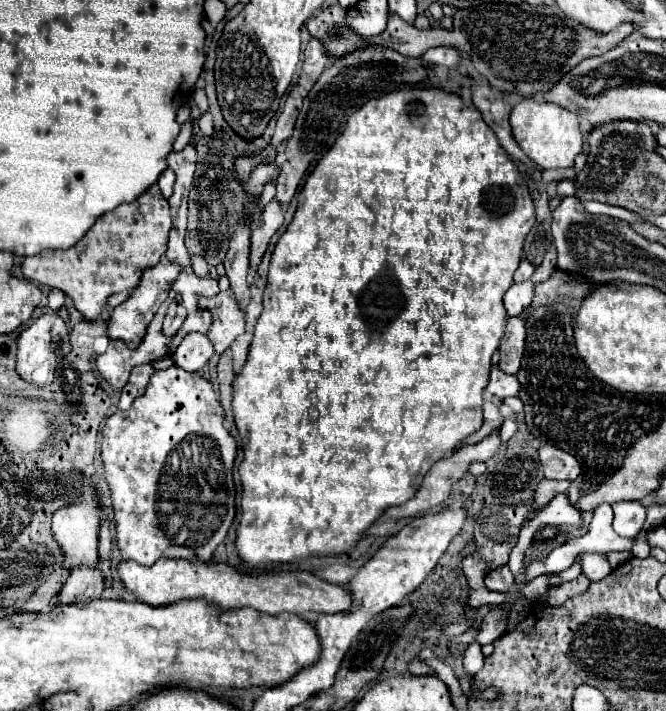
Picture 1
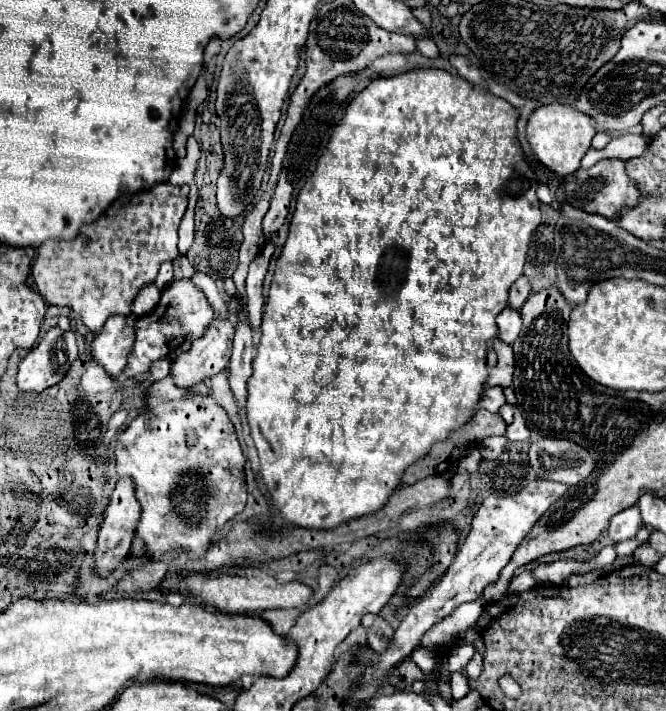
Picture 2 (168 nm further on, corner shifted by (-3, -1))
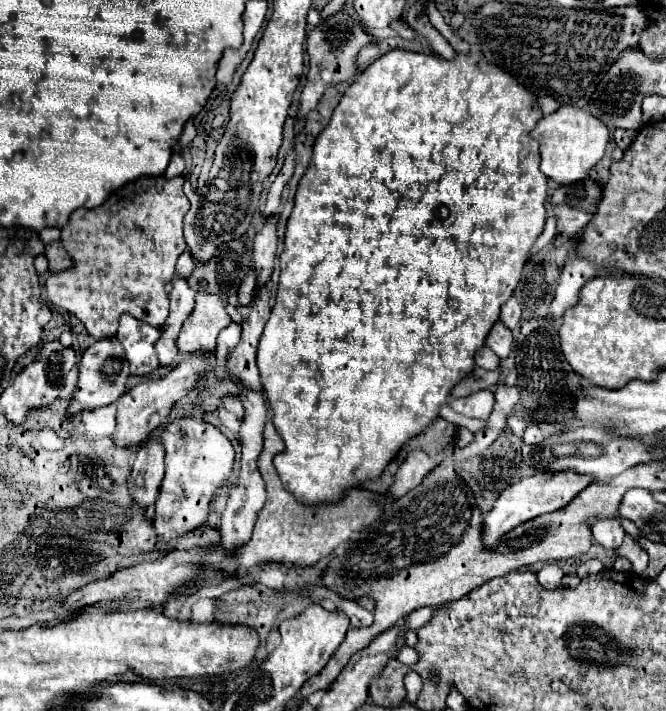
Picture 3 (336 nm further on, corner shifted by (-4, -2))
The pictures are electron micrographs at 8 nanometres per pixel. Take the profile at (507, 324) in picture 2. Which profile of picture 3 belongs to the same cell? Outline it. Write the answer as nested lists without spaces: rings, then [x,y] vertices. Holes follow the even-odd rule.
[[[500,321],[494,323],[492,331],[490,331],[488,337],[486,337],[486,345],[488,345],[498,357],[502,357],[502,359],[508,357],[508,353],[512,351],[512,341],[514,341],[512,331],[510,331],[508,327],[504,327]]]

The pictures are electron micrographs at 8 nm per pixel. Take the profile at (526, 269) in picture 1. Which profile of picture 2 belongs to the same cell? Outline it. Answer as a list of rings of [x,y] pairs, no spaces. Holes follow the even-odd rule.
[[[521,276],[521,278],[515,280],[515,284],[513,284],[511,290],[509,290],[509,304],[511,304],[513,308],[521,308],[529,294],[531,294],[529,278],[527,278],[527,276]]]

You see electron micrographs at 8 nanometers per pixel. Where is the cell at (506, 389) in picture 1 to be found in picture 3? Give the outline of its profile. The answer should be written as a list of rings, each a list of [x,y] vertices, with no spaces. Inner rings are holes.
[[[488,389],[476,391],[476,393],[462,397],[462,399],[450,399],[448,405],[464,417],[488,419],[488,415],[492,413],[492,405],[494,405],[494,393]]]

